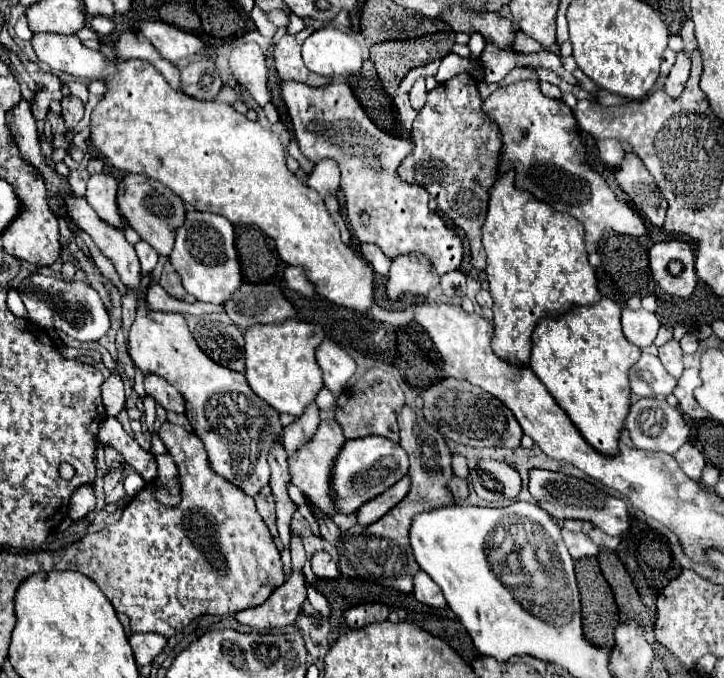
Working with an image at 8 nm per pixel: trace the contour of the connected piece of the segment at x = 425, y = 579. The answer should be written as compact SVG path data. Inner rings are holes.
M418 572L414 576L414 598L432 608L446 608L442 590L438 590L438 584L434 584L434 580L426 572Z

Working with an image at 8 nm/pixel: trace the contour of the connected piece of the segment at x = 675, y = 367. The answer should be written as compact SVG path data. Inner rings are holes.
M670 340L664 346L660 346L658 348L658 358L660 358L660 362L664 364L664 368L668 370L670 376L674 376L674 378L682 376L682 370L684 370L682 350L680 350L680 344L676 340Z

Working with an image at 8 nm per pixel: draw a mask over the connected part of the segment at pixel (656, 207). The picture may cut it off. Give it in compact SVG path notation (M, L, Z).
M626 154L624 162L618 166L616 170L616 180L620 184L620 188L630 196L630 200L634 202L636 210L654 224L654 226L662 226L664 218L666 218L666 200L660 196L654 178L650 176L650 172L644 168L642 160L636 154Z

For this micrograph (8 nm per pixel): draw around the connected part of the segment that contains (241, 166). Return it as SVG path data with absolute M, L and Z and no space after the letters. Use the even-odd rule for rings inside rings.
M34 34L32 38L32 48L36 52L36 56L46 64L50 66L52 70L56 72L68 72L76 78L88 78L88 80L100 80L106 84L106 94L102 96L102 100L98 102L98 106L94 108L92 112L92 120L90 120L90 142L92 146L96 148L96 152L114 168L126 172L126 174L144 174L148 178L154 178L158 182L162 182L164 186L168 186L174 194L178 194L186 204L194 206L196 210L202 210L202 212L214 212L214 214L220 214L224 218L228 218L232 224L256 224L258 228L262 228L264 234L268 234L270 238L276 240L276 250L280 254L280 258L292 266L304 266L306 268L306 274L308 278L314 282L316 286L316 292L320 296L324 296L326 300L334 302L334 304L342 304L342 306L348 306L352 310L358 310L360 314L364 314L372 304L374 304L374 286L372 286L372 270L370 266L360 258L356 256L354 250L350 250L350 246L342 244L340 240L340 230L338 226L334 224L334 220L330 218L326 206L324 206L324 200L314 192L310 190L306 184L298 182L298 178L286 168L286 150L284 146L280 144L280 140L266 128L262 128L258 122L252 122L248 120L244 114L236 112L232 106L228 104L220 104L220 102L198 102L196 98L188 98L188 94L182 94L178 90L172 90L170 84L166 82L166 78L148 62L148 60L122 60L122 58L106 58L102 52L98 50L90 50L86 48L76 36L62 36L62 34Z

